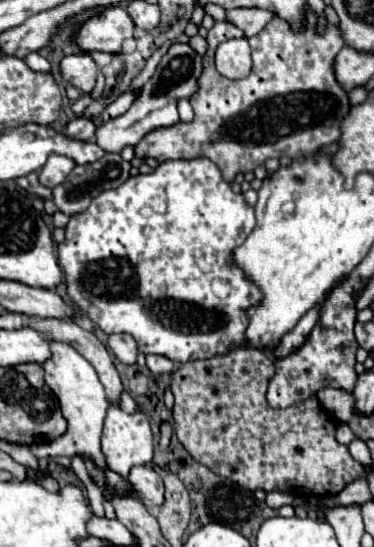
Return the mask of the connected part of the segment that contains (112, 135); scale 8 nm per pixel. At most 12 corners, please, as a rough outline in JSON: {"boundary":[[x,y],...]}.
{"boundary":[[173,45],[131,109],[101,123],[101,149],[121,153],[179,121],[197,91],[201,55]]}

